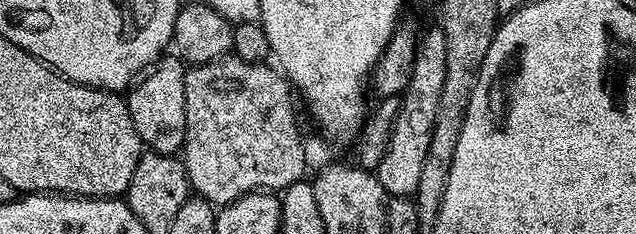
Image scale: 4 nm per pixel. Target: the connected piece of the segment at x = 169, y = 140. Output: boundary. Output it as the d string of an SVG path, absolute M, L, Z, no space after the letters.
M164 56L127 91L128 111L138 128L141 143L157 154L175 155L184 149L186 136L185 63L175 56Z

